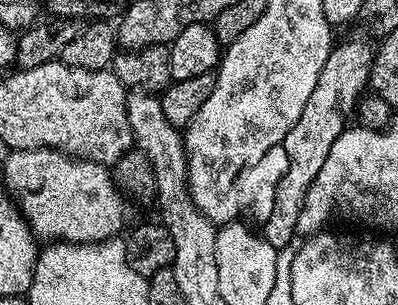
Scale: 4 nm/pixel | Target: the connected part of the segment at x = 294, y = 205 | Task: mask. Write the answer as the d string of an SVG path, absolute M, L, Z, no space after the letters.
M352 36L341 44L339 41L333 47L330 58L326 58L326 66L322 66L318 83L306 101L302 114L298 114L298 122L294 122L286 134L282 153L288 159L288 165L272 192L272 209L268 212L268 221L262 227L264 240L278 250L289 247L293 243L292 236L297 235L298 214L302 210L302 202L306 202L306 190L310 190L310 182L318 178L318 170L322 170L326 154L330 154L330 146L334 146L345 128L349 127L348 115L350 118L355 113L356 105L369 87L373 55L374 44L360 36Z

